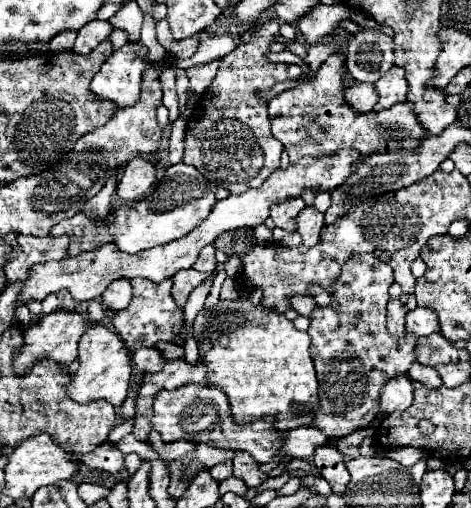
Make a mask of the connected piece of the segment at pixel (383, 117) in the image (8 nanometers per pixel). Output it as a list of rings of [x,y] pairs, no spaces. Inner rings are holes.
[[[333,53],[315,73],[309,83],[303,83],[295,89],[279,93],[269,103],[269,119],[273,135],[283,143],[285,151],[291,157],[291,163],[297,163],[299,157],[311,155],[331,155],[339,149],[357,149],[363,153],[387,153],[397,149],[413,151],[419,145],[421,135],[427,135],[419,123],[415,123],[415,115],[411,115],[409,103],[393,105],[391,109],[383,109],[379,113],[355,113],[343,101],[343,71],[345,71],[345,55]]]

